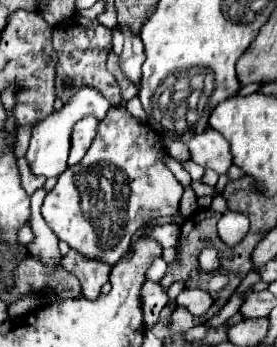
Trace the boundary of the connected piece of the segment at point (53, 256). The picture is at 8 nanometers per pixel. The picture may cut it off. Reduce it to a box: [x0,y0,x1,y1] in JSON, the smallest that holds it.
[28,188,62,266]

